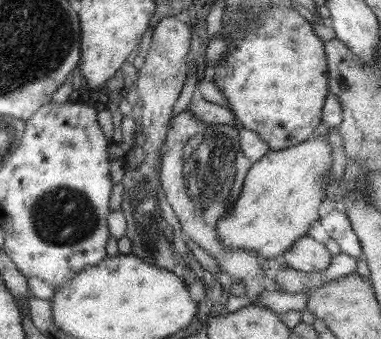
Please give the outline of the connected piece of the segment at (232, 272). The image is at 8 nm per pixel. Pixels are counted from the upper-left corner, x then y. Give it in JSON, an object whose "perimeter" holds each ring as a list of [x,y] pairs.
{"perimeter":[[[189,105],[169,123],[161,158],[161,185],[168,204],[178,216],[181,234],[186,242],[192,240],[216,258],[218,268],[223,272],[222,280],[228,287],[229,282],[238,280],[238,284],[244,286],[243,296],[254,302],[269,287],[260,267],[260,255],[256,251],[226,249],[216,231],[216,222],[230,212],[243,193],[246,175],[253,165],[242,150],[239,129],[204,124],[190,112]]]}

